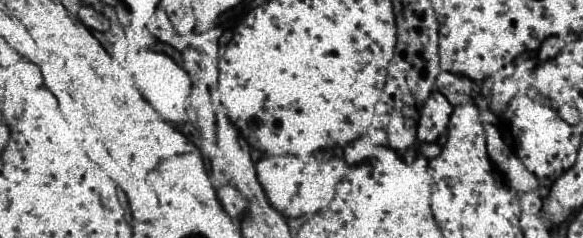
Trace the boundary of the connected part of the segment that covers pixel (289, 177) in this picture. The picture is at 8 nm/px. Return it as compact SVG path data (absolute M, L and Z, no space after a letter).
M263 154L255 162L257 180L263 186L267 202L287 220L311 216L329 208L329 204L335 198L335 186L345 178L349 168L351 166L343 158L337 158L337 156L323 162L317 162L317 160L303 162L295 154L283 154L283 156Z

